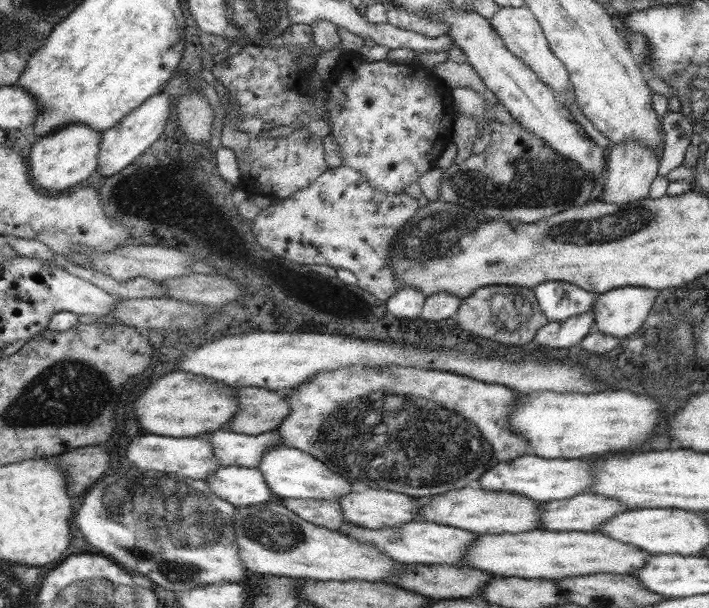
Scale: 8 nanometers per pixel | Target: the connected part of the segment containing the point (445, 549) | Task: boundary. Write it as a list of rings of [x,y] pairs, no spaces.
[[[421,519],[405,522],[397,526],[385,526],[381,529],[369,530],[367,527],[351,523],[341,523],[339,532],[347,538],[353,538],[361,544],[375,546],[381,554],[387,554],[395,562],[403,564],[465,564],[465,549],[471,541],[475,541],[476,533],[440,523],[427,522]]]

